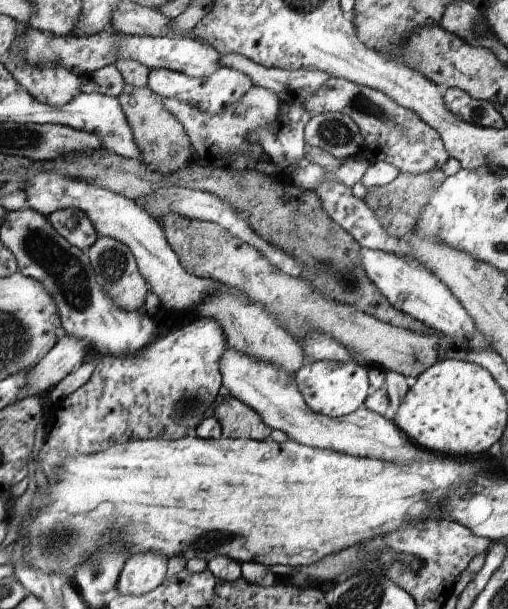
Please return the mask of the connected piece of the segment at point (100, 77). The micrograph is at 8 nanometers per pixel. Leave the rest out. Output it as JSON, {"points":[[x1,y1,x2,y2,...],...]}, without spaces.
{"points":[[114,64,104,66,94,71,93,74,81,75,79,78,81,79,81,91,84,94,96,92,117,98,126,86,120,71]]}

